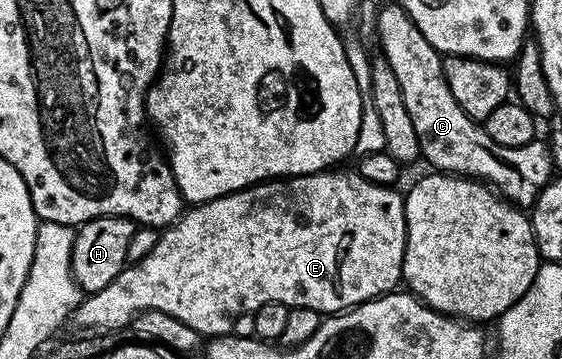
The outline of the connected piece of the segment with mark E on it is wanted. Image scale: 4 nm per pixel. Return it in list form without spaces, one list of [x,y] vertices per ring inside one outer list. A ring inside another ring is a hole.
[[[330,168],[316,174],[299,174],[288,180],[266,180],[255,186],[224,194],[210,202],[190,205],[172,226],[166,226],[158,233],[161,235],[158,236],[157,243],[137,263],[134,261],[126,265],[119,276],[115,276],[115,280],[107,284],[107,288],[82,297],[71,319],[72,325],[86,326],[89,329],[86,331],[89,332],[121,330],[132,323],[133,315],[139,311],[158,310],[167,312],[167,316],[175,316],[175,320],[183,320],[183,324],[195,328],[199,335],[216,336],[230,333],[240,314],[252,314],[268,302],[278,302],[290,308],[302,306],[316,310],[322,316],[332,316],[370,302],[372,298],[380,298],[382,294],[396,291],[402,281],[401,269],[405,259],[405,199],[402,191],[397,191],[393,186],[371,184],[371,180],[367,180],[361,173],[353,171],[352,174],[349,170],[341,169],[345,168]]]

